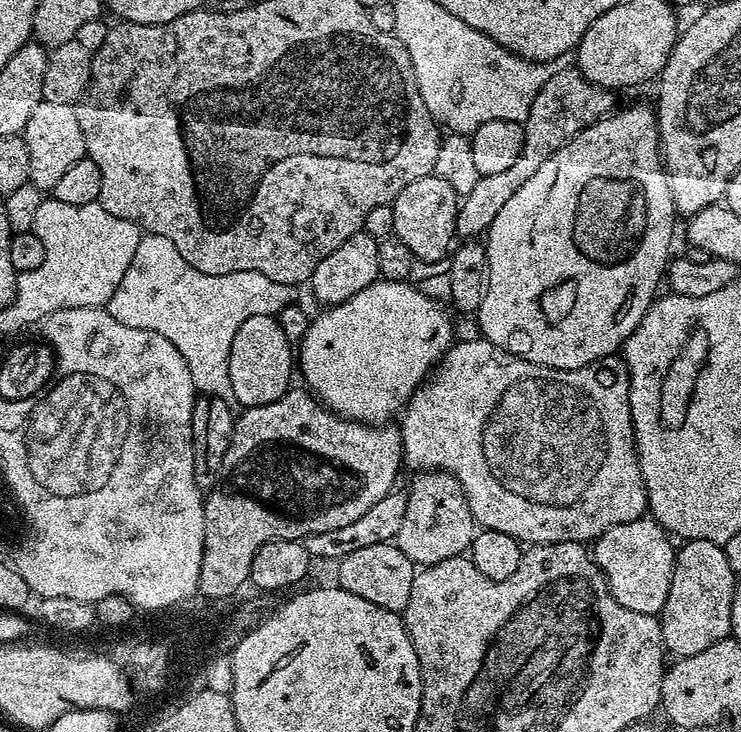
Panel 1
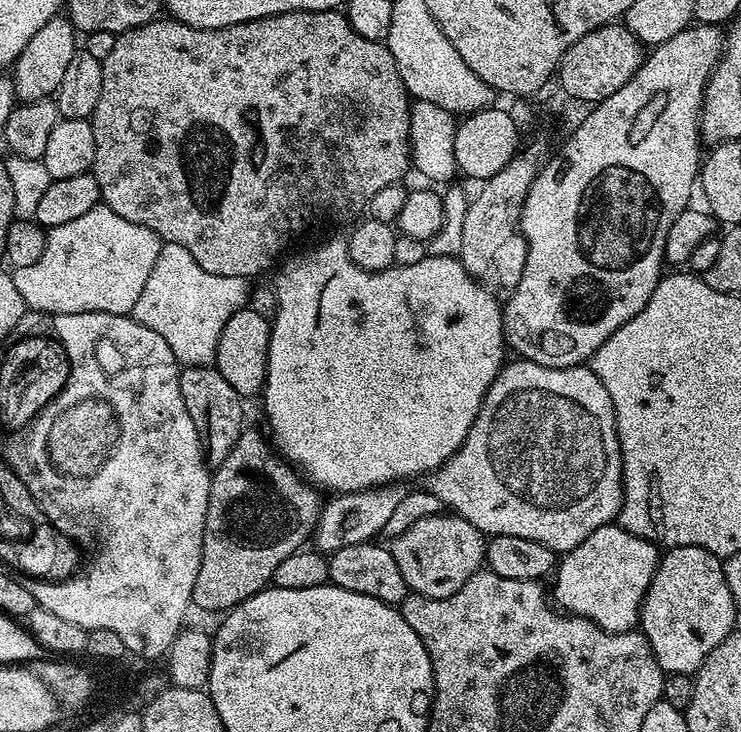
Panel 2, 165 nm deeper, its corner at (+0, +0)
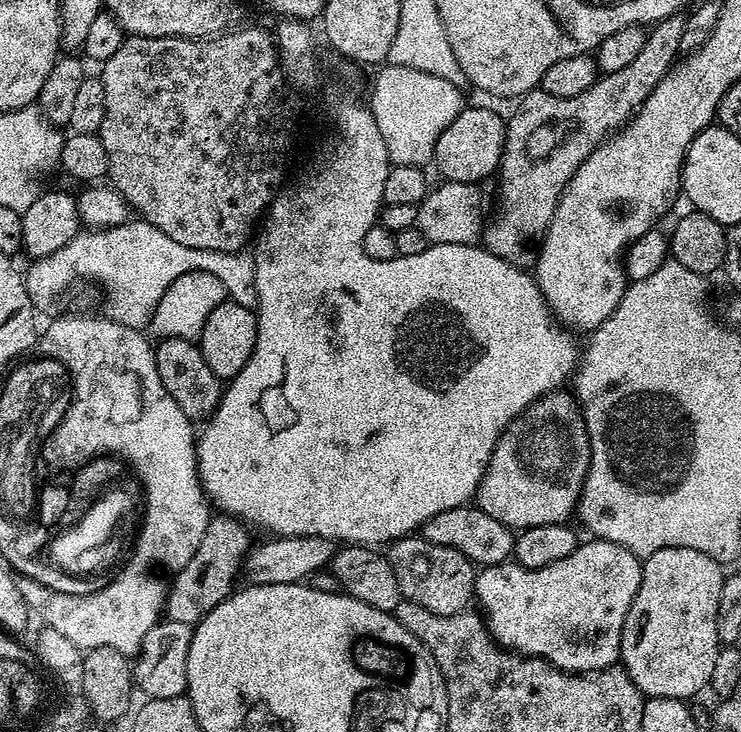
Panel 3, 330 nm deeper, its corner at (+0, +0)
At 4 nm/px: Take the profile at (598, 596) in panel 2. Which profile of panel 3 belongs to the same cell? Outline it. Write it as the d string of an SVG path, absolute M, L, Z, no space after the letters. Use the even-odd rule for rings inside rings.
M588 538L588 541L577 543L574 554L566 554L562 562L554 562L550 566L541 568L523 568L515 562L505 562L503 564L490 564L481 567L476 573L476 590L474 593L475 603L486 621L486 627L493 640L502 648L509 652L515 652L519 655L530 657L537 656L540 660L547 660L556 668L564 672L600 672L603 668L611 668L620 658L620 639L622 638L622 626L626 622L626 614L634 602L634 594L638 594L638 586L642 582L642 560L635 556L626 546L618 546L614 542Z

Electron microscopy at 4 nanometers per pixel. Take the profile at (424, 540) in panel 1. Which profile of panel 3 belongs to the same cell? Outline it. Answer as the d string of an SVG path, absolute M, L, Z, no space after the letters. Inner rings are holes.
M413 534L392 541L386 555L388 561L394 566L394 578L398 578L401 597L410 602L418 602L418 606L430 610L430 614L442 614L443 616L458 614L473 603L477 569L472 561L466 558L466 554L462 554L450 546L438 546L434 542L425 540L419 534Z

